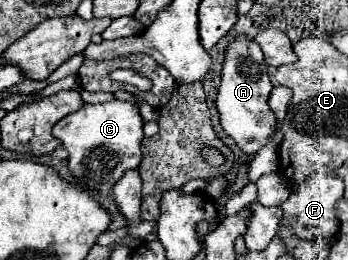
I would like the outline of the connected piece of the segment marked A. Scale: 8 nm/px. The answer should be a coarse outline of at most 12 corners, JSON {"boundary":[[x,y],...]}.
{"boundary":[[228,44],[216,106],[246,154],[276,136],[262,50]]}

